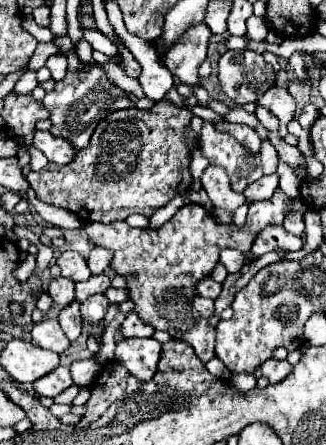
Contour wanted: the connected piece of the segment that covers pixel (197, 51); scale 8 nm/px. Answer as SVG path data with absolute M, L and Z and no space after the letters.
M205 22L187 28L181 34L179 42L171 50L167 50L167 54L163 56L163 64L183 84L197 86L199 84L197 68L207 58L209 38L211 38L211 30L207 28Z

